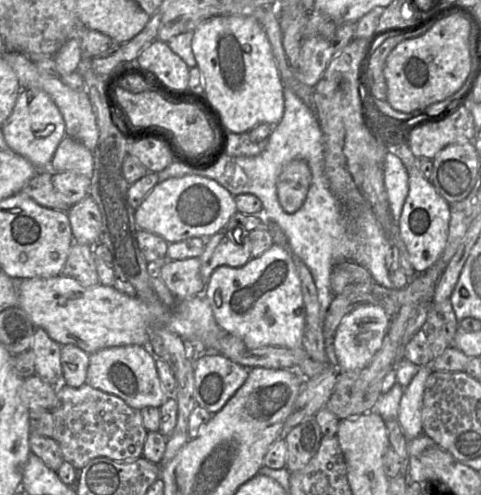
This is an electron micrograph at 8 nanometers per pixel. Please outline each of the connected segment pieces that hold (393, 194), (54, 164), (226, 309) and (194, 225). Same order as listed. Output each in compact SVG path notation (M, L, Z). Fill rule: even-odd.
M391 152L384 157L383 180L390 211L397 222L408 194L409 176L402 160Z
M65 135L54 152L49 169L52 172L75 172L91 177L93 164L92 151Z
M273 245L258 257L252 257L239 268L220 266L216 268L203 291L219 327L243 340L248 347L277 346L288 349L303 349L303 334L306 326L306 311L301 282L289 251Z
M186 175L159 181L134 211L139 229L162 237L168 243L188 238L210 238L223 231L236 213L234 196L215 180L199 175Z

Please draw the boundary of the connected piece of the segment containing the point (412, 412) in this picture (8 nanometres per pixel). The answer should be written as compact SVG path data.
M422 365L411 383L404 388L397 421L407 441L424 432L422 424L423 396L426 382L432 372L431 365Z

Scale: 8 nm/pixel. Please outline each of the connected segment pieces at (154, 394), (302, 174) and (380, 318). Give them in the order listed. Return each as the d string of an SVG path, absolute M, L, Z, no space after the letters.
M149 346L111 347L91 354L86 383L121 398L128 406L140 411L145 407L160 408L171 395L161 385L155 356L150 352Z
M302 159L284 165L276 180L278 201L286 213L296 212L304 203L311 184L311 172Z
M363 304L347 314L341 321L334 337L337 367L341 372L359 372L366 368L381 349L387 334L391 317L384 308Z

